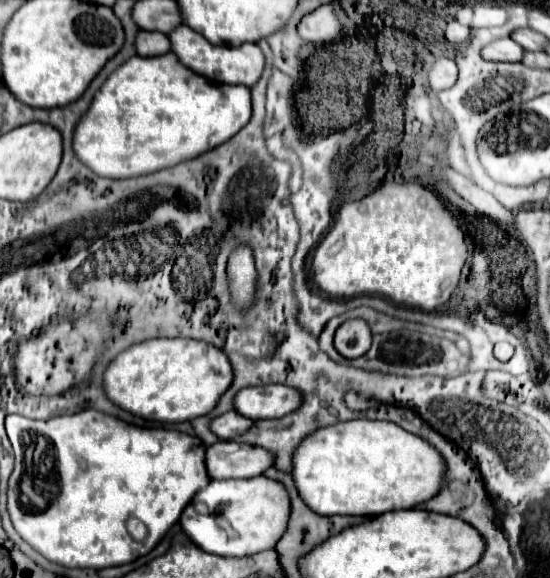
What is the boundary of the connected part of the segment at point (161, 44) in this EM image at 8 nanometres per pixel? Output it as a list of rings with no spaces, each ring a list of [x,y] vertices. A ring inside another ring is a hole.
[[[139,30],[135,36],[135,50],[139,56],[159,56],[169,52],[169,38],[161,32]]]

